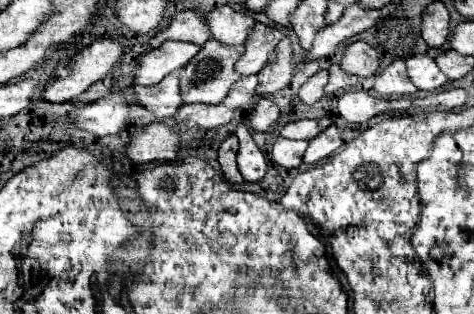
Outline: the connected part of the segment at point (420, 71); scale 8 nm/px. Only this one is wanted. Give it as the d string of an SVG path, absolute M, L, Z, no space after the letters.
M417 54L407 60L407 74L419 90L439 90L449 84L449 78L439 70L437 62L427 54Z

